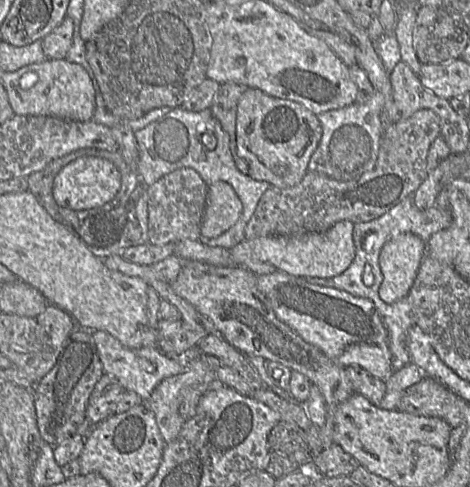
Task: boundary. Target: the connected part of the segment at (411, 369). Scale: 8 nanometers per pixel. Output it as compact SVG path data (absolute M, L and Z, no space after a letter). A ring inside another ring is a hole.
M412 361L400 370L393 370L386 380L386 393L378 406L384 410L399 409L405 391L417 384L424 376L425 374Z

